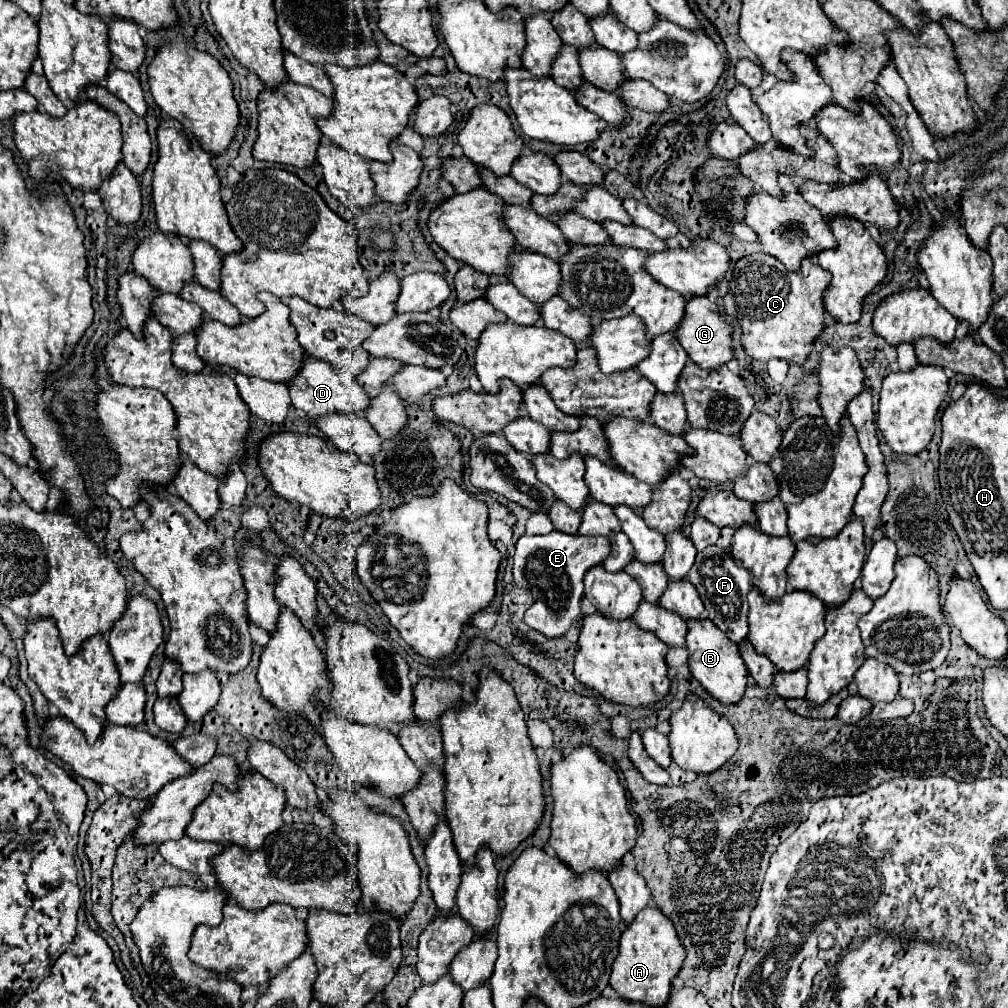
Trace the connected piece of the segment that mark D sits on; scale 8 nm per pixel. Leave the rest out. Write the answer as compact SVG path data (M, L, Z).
M311 356L305 358L305 364L303 364L301 372L297 374L297 378L291 380L289 392L291 392L293 406L297 410L301 410L305 414L305 418L309 418L309 420L311 418L325 416L325 414L335 414L335 412L341 412L341 414L357 414L359 416L371 404L371 398L365 396L365 390L361 386L359 386L359 398L351 398L349 396L349 390L339 380L339 376L335 374L335 370L329 364L323 364L321 360L315 360Z

